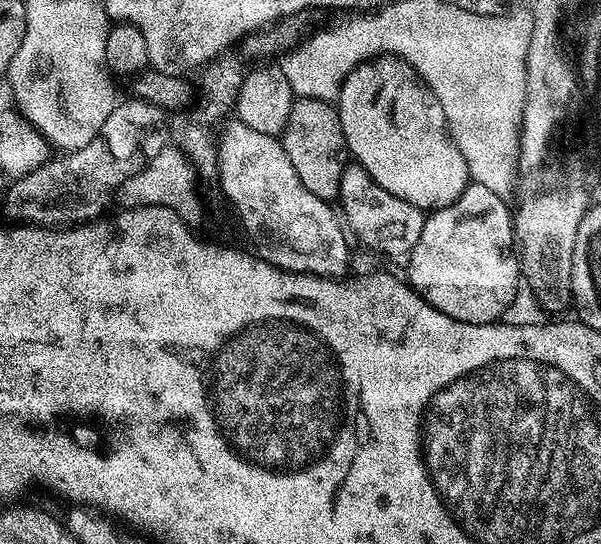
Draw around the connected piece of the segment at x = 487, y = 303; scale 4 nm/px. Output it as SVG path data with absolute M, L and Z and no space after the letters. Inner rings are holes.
M471 181L453 205L432 211L424 218L421 237L409 256L411 264L407 267L406 278L425 302L462 323L502 320L509 301L513 301L521 286L513 211L510 206L507 208L507 202L504 196L493 193L493 189Z

